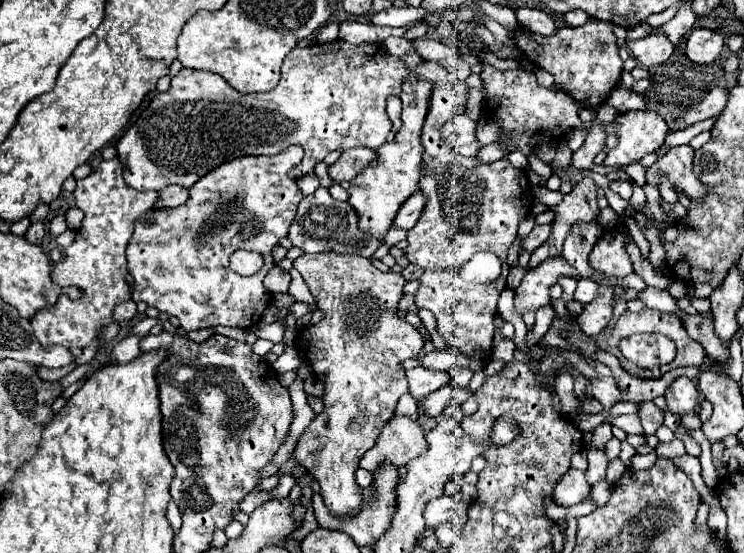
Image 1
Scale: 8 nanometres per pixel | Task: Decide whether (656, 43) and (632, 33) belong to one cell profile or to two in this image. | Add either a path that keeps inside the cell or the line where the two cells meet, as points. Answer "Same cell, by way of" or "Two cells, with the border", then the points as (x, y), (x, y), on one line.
Two cells, with the border (627, 41), (633, 42), (641, 40), (648, 36), (653, 30), (655, 30)

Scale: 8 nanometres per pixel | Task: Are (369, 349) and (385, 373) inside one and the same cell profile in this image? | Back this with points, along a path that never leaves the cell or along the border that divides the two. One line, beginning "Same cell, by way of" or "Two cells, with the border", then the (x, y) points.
Same cell, by way of (373, 364)

